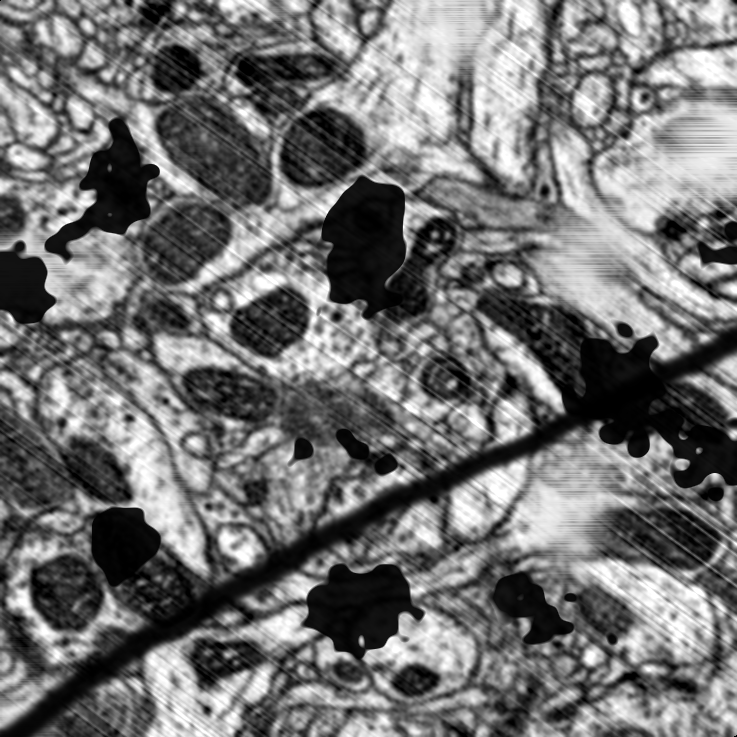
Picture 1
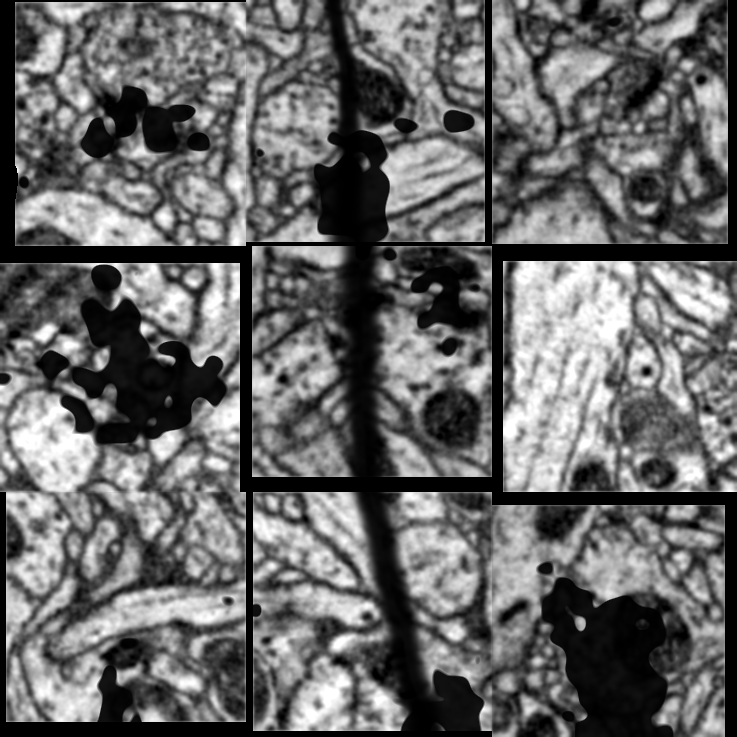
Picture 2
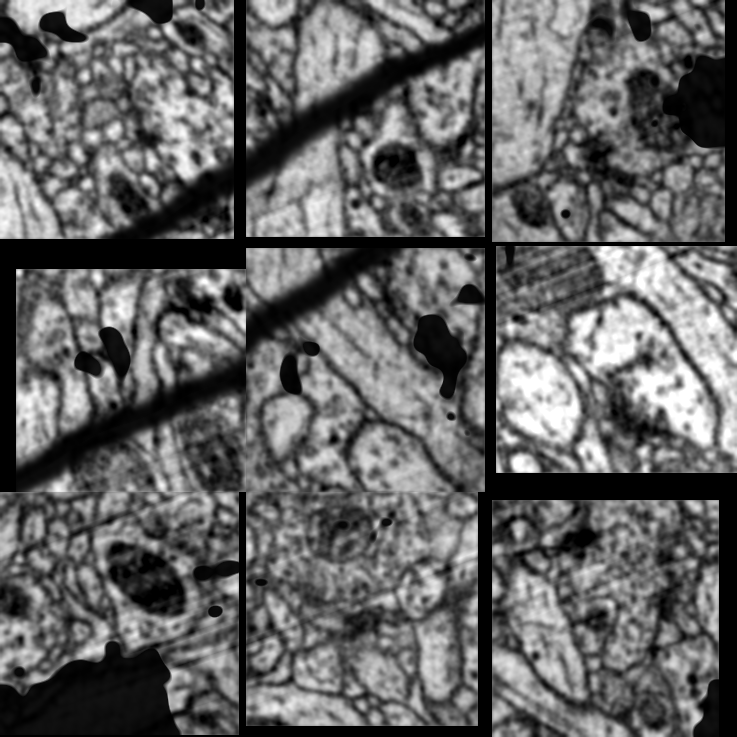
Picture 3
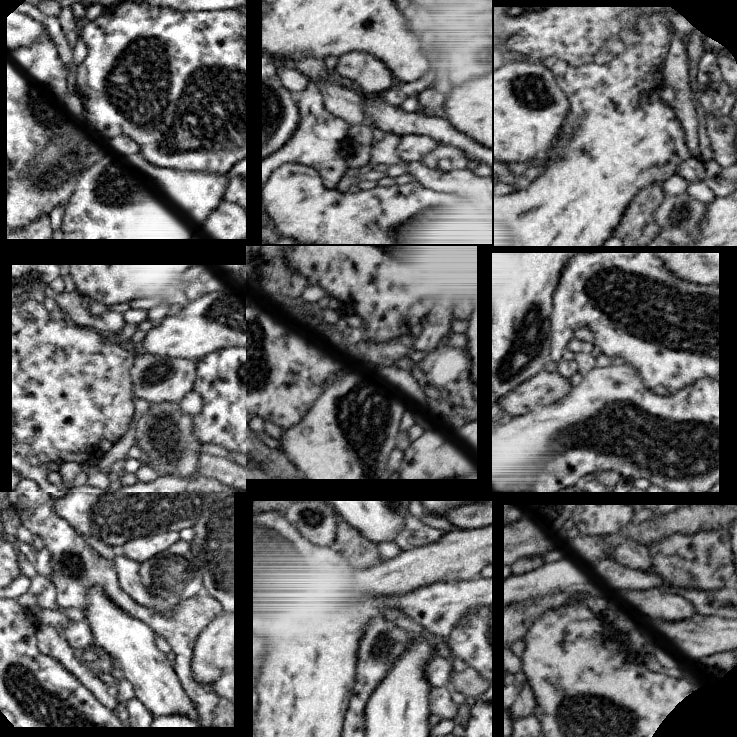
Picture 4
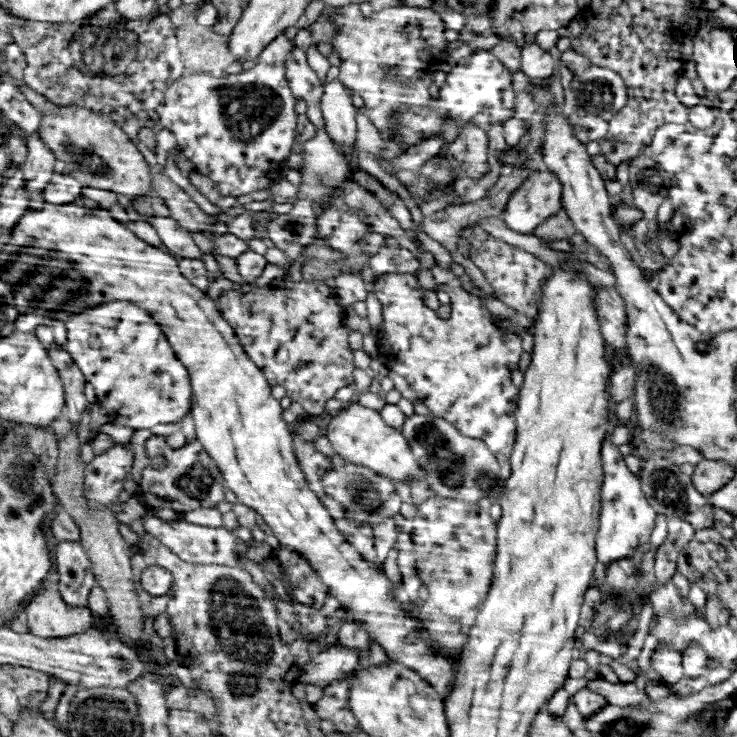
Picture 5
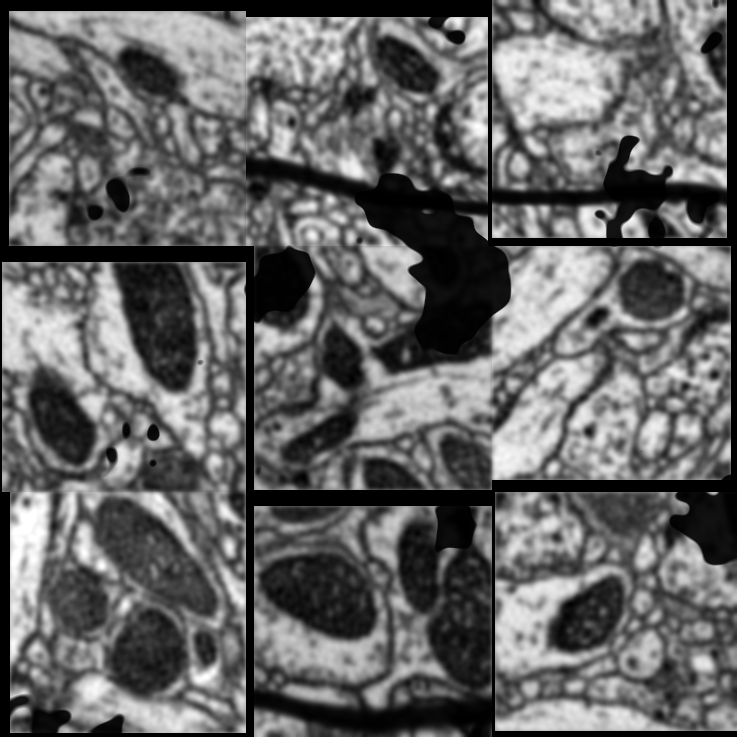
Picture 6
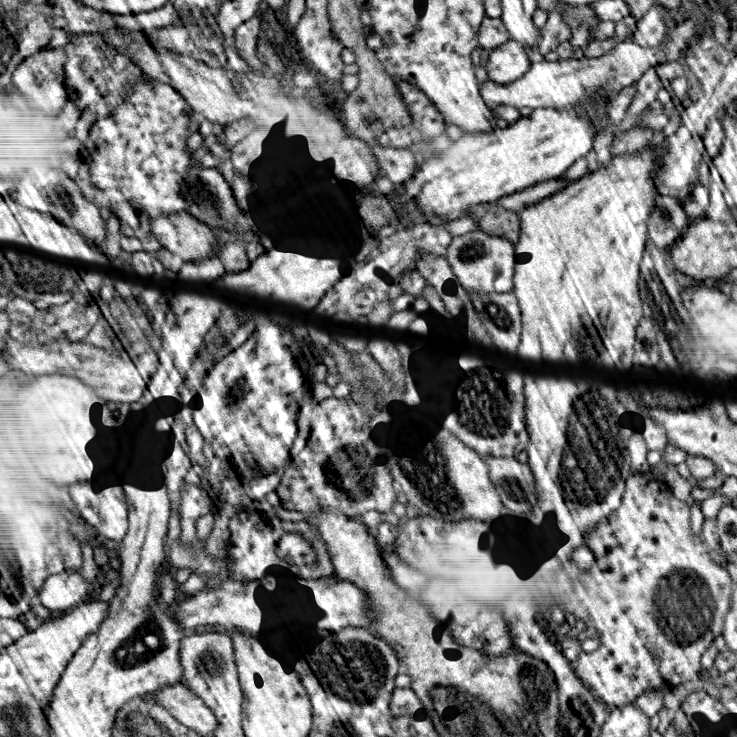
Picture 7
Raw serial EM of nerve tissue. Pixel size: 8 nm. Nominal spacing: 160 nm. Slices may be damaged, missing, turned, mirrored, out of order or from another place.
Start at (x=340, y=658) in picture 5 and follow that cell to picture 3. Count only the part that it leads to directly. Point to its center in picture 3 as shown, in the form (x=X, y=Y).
(x=286, y=422)

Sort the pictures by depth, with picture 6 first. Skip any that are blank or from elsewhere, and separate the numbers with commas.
6, 4, 1, 7, 2, 3, 5

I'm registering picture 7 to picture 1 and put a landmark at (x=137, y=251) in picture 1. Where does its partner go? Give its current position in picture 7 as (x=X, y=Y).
(x=599, y=496)

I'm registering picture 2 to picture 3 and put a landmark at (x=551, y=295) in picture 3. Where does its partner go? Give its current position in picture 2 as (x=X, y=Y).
(x=59, y=320)

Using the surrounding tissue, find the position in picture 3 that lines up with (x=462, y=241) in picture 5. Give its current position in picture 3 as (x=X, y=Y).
(x=219, y=13)

